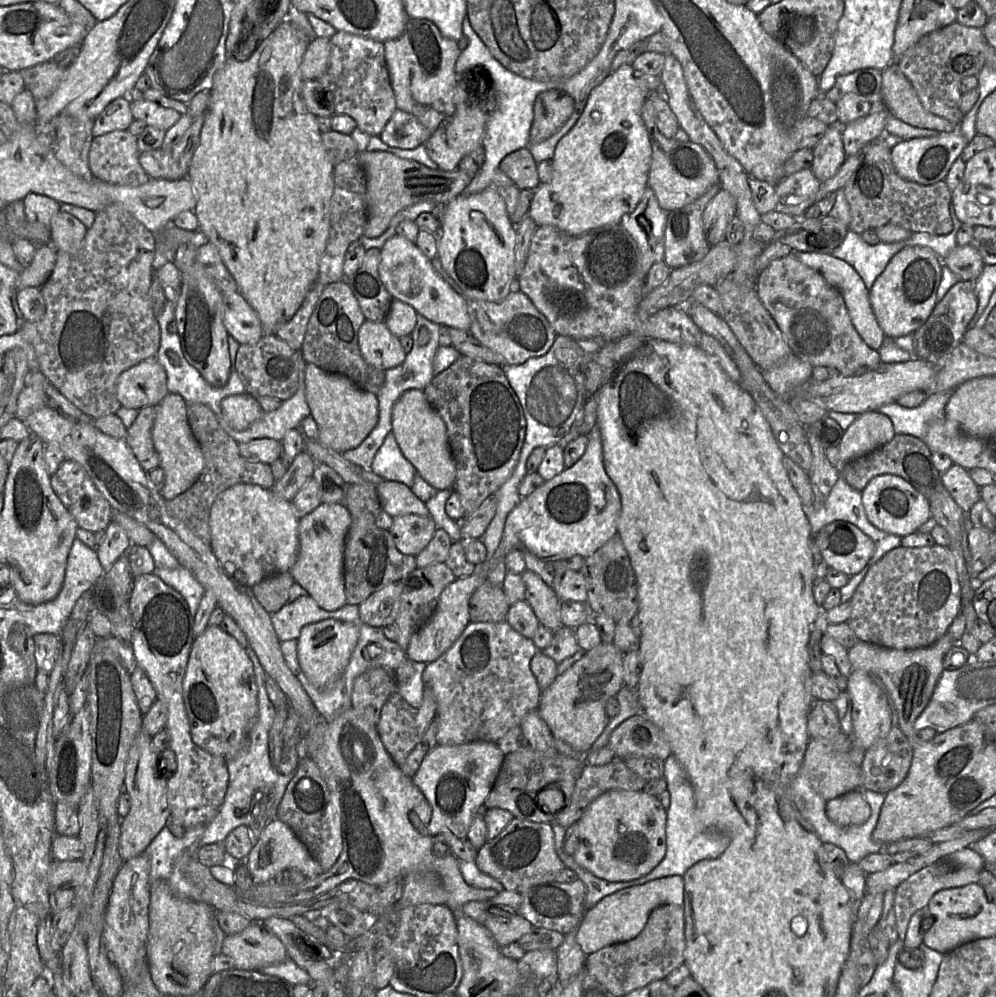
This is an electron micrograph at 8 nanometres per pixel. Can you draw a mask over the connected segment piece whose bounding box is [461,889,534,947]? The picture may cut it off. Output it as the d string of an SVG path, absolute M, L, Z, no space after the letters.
M505 889L492 899L464 904L461 912L485 926L496 943L504 947L534 927L519 912L522 899L521 893Z

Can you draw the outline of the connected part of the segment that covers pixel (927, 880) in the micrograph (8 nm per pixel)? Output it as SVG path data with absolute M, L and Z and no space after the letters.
M941 860L919 870L899 884L894 889L894 911L898 939L904 939L912 915L916 911L926 908L935 893L944 889L963 887L971 883L977 883L980 872L972 868L954 867L944 860Z

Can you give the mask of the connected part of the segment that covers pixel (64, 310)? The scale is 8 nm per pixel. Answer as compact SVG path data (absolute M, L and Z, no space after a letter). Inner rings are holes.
M111 204L104 209L95 212L96 217L93 225L88 228L83 241L81 251L72 255L64 251L57 251L57 258L54 269L46 282L40 288L45 301L46 312L44 316L35 322L22 322L20 333L28 341L35 352L37 368L76 408L93 420L115 414L122 406L116 394L116 382L119 376L127 369L141 363L148 358L156 358L160 347L161 333L156 315L152 309L149 289L153 281L153 274L157 268L155 257L155 236L140 223L131 213L117 204Z

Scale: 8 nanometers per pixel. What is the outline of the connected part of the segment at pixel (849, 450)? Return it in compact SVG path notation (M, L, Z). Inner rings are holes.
M878 411L860 414L845 430L838 446L843 465L883 446L895 436L891 419Z

